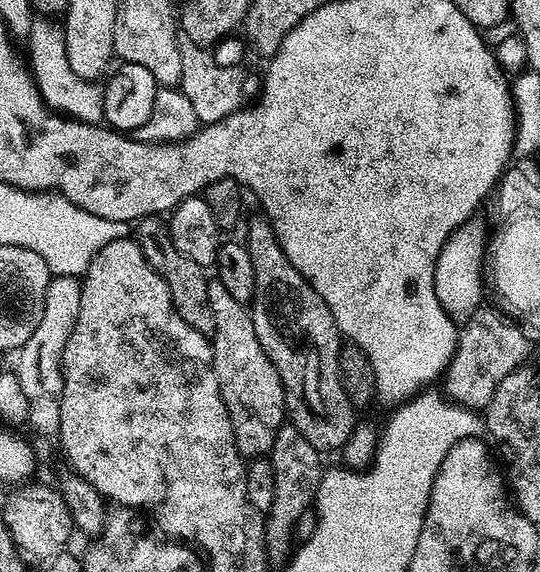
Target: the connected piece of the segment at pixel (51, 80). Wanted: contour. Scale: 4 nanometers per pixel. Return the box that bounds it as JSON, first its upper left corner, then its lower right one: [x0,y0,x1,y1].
[29,19,104,125]

